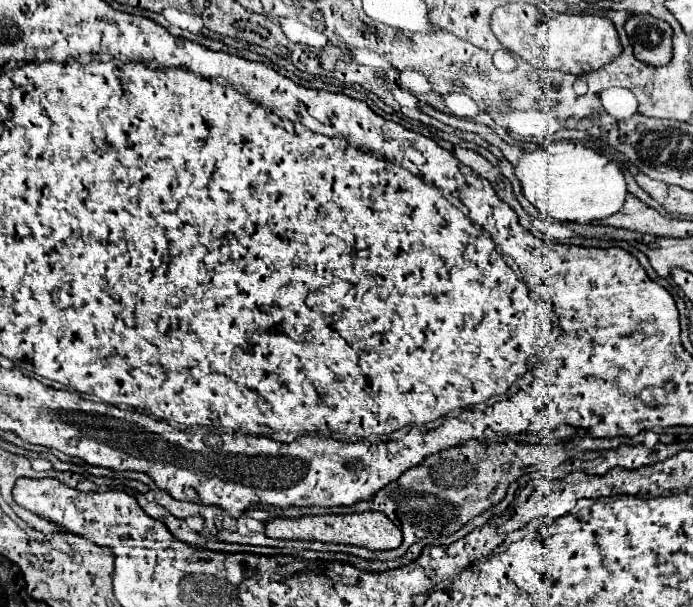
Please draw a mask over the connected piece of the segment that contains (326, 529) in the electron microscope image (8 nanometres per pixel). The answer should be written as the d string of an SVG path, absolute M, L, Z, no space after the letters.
M364 512L364 514L326 514L326 516L304 516L300 520L274 518L266 524L264 534L274 540L320 540L332 544L354 544L368 550L394 550L402 544L402 532L386 516Z

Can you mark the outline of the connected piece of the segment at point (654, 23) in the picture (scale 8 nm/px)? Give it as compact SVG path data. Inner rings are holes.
M630 14L624 30L634 48L634 56L650 66L664 66L672 58L672 28L654 16Z

